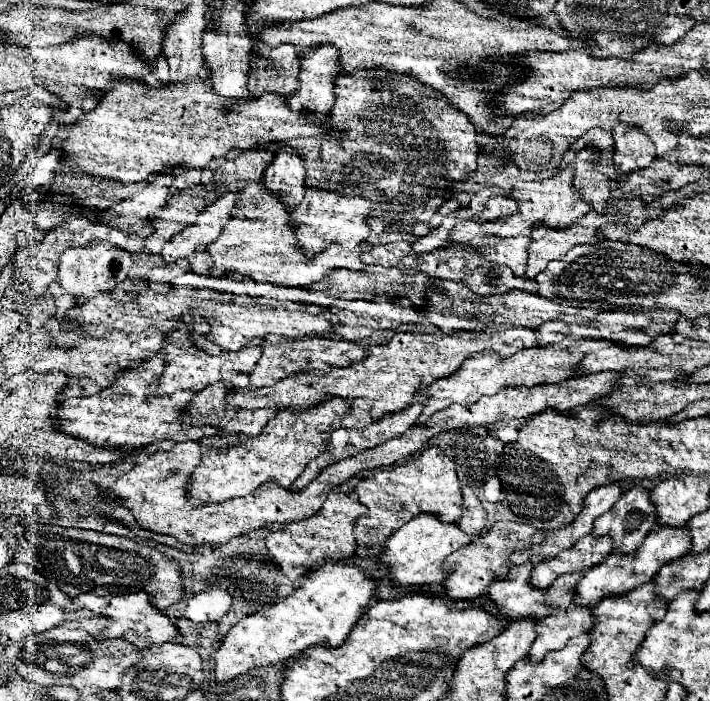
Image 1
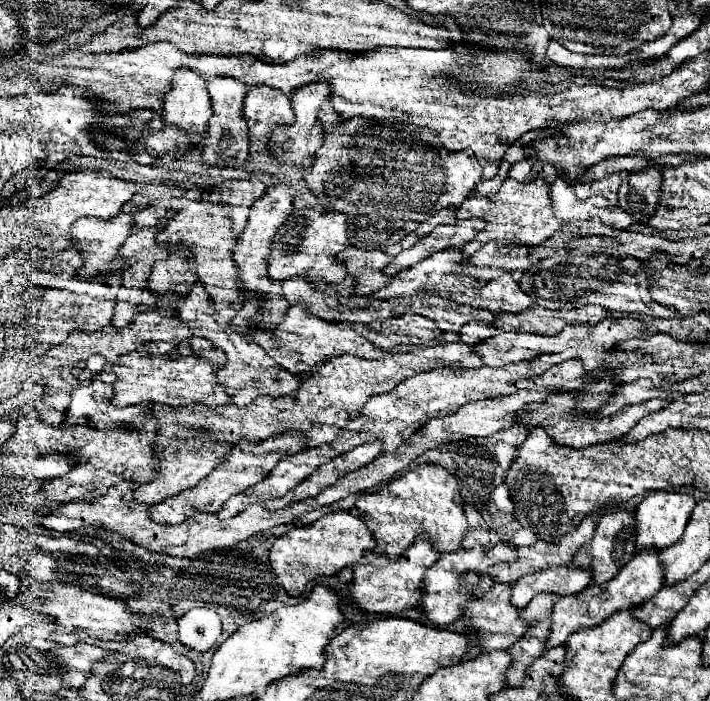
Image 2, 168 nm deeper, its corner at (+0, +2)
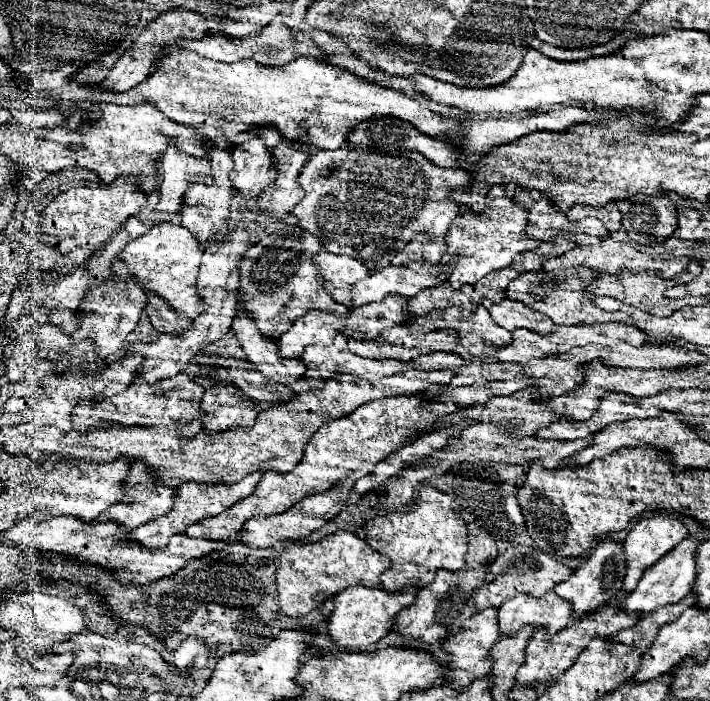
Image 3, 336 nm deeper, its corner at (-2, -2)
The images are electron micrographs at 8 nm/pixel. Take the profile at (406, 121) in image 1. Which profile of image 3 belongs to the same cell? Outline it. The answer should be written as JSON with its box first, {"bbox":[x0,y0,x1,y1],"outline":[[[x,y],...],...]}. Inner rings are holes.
{"bbox":[293,147,469,267],"outline":[[[343,147],[339,151],[315,151],[297,181],[299,187],[305,191],[305,197],[293,209],[297,225],[315,235],[319,241],[325,241],[325,251],[351,255],[353,259],[363,259],[367,263],[373,261],[379,267],[389,265],[389,259],[409,241],[413,241],[419,233],[443,239],[451,221],[461,209],[461,205],[449,201],[447,197],[453,193],[453,189],[465,189],[465,185],[469,185],[469,177],[465,177],[461,169],[437,169],[435,165],[429,165],[429,161],[419,157],[419,153],[389,155],[365,153],[361,149]],[[335,163],[339,163],[341,169],[329,175],[329,165]]]}

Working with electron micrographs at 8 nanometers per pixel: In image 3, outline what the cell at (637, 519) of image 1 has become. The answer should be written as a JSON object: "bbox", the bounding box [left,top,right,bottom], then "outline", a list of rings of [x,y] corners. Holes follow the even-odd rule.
{"bbox":[553,541,625,619],"outline":[[[601,541],[595,551],[591,553],[591,557],[579,567],[575,569],[567,581],[563,581],[561,585],[557,585],[557,589],[553,589],[561,599],[569,601],[573,607],[573,615],[575,619],[585,617],[587,613],[597,611],[599,607],[605,605],[615,605],[617,603],[617,593],[623,587],[623,577],[625,577],[625,553],[623,553],[623,545],[615,543],[615,541]]]}

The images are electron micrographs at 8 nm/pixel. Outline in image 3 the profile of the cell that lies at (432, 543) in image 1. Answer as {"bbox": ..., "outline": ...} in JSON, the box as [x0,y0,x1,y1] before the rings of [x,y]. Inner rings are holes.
{"bbox":[327,585,417,651],"outline":[[[361,585],[345,589],[341,595],[335,597],[335,609],[329,617],[327,625],[327,635],[331,641],[343,649],[343,651],[353,651],[353,649],[363,649],[367,645],[377,643],[383,635],[389,633],[397,613],[405,607],[409,607],[415,601],[417,589],[411,587],[403,593],[387,593],[383,589],[367,589]]]}

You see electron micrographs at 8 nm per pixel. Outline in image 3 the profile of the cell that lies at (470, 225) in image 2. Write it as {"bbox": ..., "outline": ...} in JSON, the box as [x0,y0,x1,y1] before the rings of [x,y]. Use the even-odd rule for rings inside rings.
{"bbox":[351,261,453,307],"outline":[[[413,261],[409,267],[385,267],[377,273],[369,275],[363,281],[353,283],[351,287],[351,307],[361,307],[367,303],[383,301],[385,295],[397,295],[411,299],[419,291],[437,287],[441,281],[445,281],[445,273],[453,265],[421,265],[419,261]]]}

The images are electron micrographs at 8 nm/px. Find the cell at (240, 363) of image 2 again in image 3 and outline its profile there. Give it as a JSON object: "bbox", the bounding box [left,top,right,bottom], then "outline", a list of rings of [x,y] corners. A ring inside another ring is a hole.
{"bbox":[199,385,259,435],"outline":[[[213,385],[205,391],[199,409],[203,413],[201,427],[207,435],[239,429],[239,427],[253,427],[255,417],[259,415],[259,405],[243,395],[235,385]]]}

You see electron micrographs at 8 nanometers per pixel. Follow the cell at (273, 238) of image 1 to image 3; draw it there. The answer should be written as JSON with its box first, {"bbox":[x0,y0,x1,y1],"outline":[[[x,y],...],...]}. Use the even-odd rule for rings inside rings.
{"bbox":[111,223,201,319],"outline":[[[159,223],[145,235],[131,241],[111,265],[111,281],[135,281],[143,291],[161,297],[179,315],[195,319],[201,313],[201,297],[197,295],[197,273],[199,273],[201,249],[197,239],[191,237],[185,227],[175,223]]]}

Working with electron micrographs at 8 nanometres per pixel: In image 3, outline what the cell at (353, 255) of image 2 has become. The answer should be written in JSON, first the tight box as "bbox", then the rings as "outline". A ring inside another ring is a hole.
{"bbox":[313,251,367,305],"outline":[[[319,251],[313,255],[313,263],[321,273],[327,293],[343,305],[349,305],[349,287],[353,281],[367,277],[367,267],[347,255],[331,255]]]}

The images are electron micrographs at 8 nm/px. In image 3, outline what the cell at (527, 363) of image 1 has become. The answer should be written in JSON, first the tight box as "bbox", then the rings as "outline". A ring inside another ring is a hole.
{"bbox":[185,385,449,541],"outline":[[[443,385],[431,387],[425,395],[419,395],[419,397],[377,399],[353,411],[351,417],[343,417],[329,425],[323,425],[311,437],[309,445],[305,447],[303,459],[295,465],[291,473],[285,473],[283,477],[277,477],[277,473],[265,473],[249,497],[237,501],[235,505],[231,505],[229,509],[225,509],[225,513],[217,517],[209,517],[205,521],[199,521],[197,525],[189,525],[185,529],[185,535],[199,537],[199,539],[211,539],[211,541],[231,541],[235,533],[243,529],[241,523],[245,523],[251,517],[283,513],[289,507],[293,507],[297,501],[301,501],[305,495],[325,493],[327,489],[335,487],[337,483],[349,477],[353,481],[365,477],[367,473],[371,473],[371,469],[379,461],[387,459],[387,455],[395,453],[399,447],[413,441],[411,437],[415,433],[421,433],[421,429],[429,429],[443,417],[449,405],[445,405],[441,397],[425,401],[425,397],[433,397],[437,389],[445,389],[445,387]]]}

